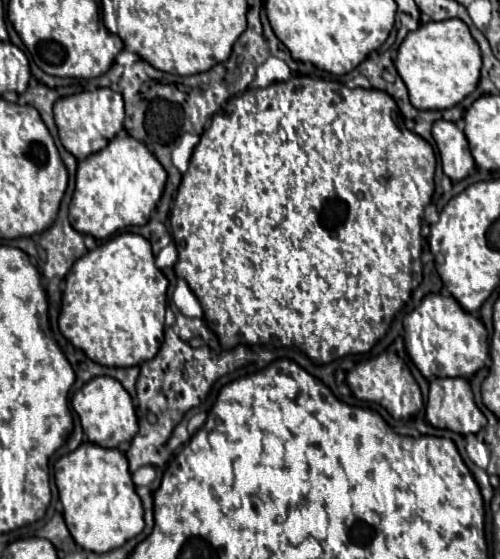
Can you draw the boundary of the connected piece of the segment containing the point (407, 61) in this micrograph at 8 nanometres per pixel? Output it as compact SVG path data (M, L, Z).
M461 19L429 21L405 37L395 67L409 89L415 109L449 109L475 91L481 71L481 51Z

